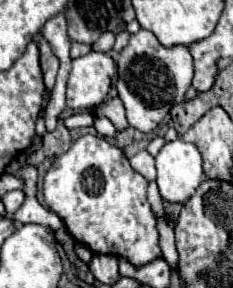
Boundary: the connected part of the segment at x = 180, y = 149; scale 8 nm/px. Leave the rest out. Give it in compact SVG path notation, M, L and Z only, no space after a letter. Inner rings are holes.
M182 139L166 143L156 155L156 185L164 201L186 203L204 181L202 157L196 145Z

